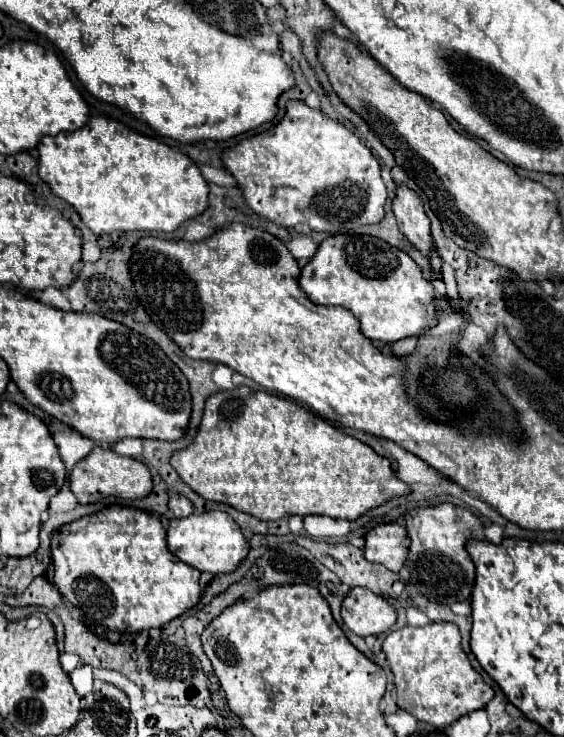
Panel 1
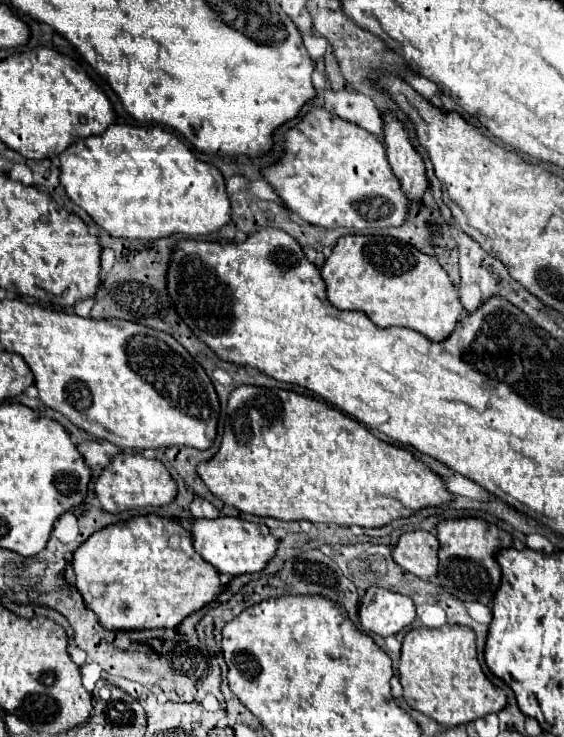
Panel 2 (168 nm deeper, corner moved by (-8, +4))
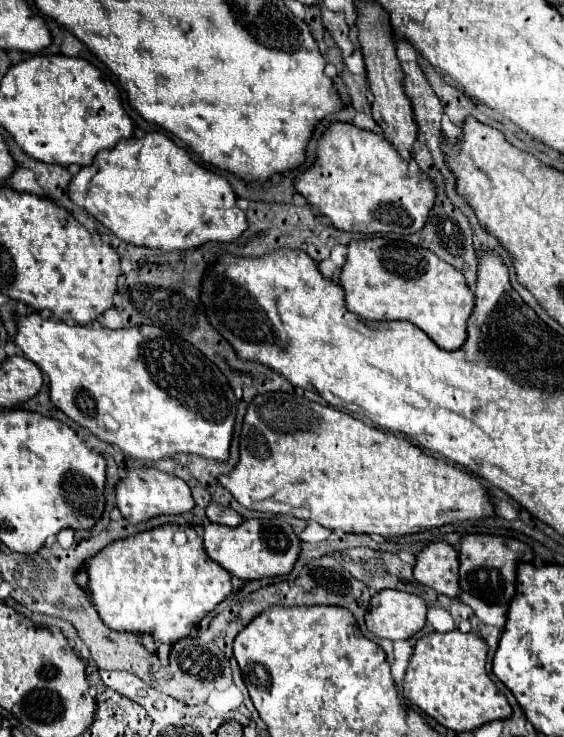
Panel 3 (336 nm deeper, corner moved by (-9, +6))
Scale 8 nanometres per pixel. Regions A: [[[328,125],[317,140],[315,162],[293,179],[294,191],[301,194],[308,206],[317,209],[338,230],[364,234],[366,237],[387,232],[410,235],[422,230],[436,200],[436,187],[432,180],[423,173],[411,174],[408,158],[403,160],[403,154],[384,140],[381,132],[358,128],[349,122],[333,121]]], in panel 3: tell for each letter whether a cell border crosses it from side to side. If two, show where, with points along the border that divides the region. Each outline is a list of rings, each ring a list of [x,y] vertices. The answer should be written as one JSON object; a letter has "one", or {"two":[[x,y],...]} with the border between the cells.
{"A":"one"}

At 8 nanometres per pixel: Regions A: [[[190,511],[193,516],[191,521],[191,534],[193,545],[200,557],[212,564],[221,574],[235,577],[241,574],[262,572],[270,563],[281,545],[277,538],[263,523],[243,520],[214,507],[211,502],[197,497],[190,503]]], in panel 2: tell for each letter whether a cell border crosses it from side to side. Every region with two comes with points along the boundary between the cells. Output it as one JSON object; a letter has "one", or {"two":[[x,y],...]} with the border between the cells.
{"A":{"two":[[222,513],[214,518],[193,519]]}}

